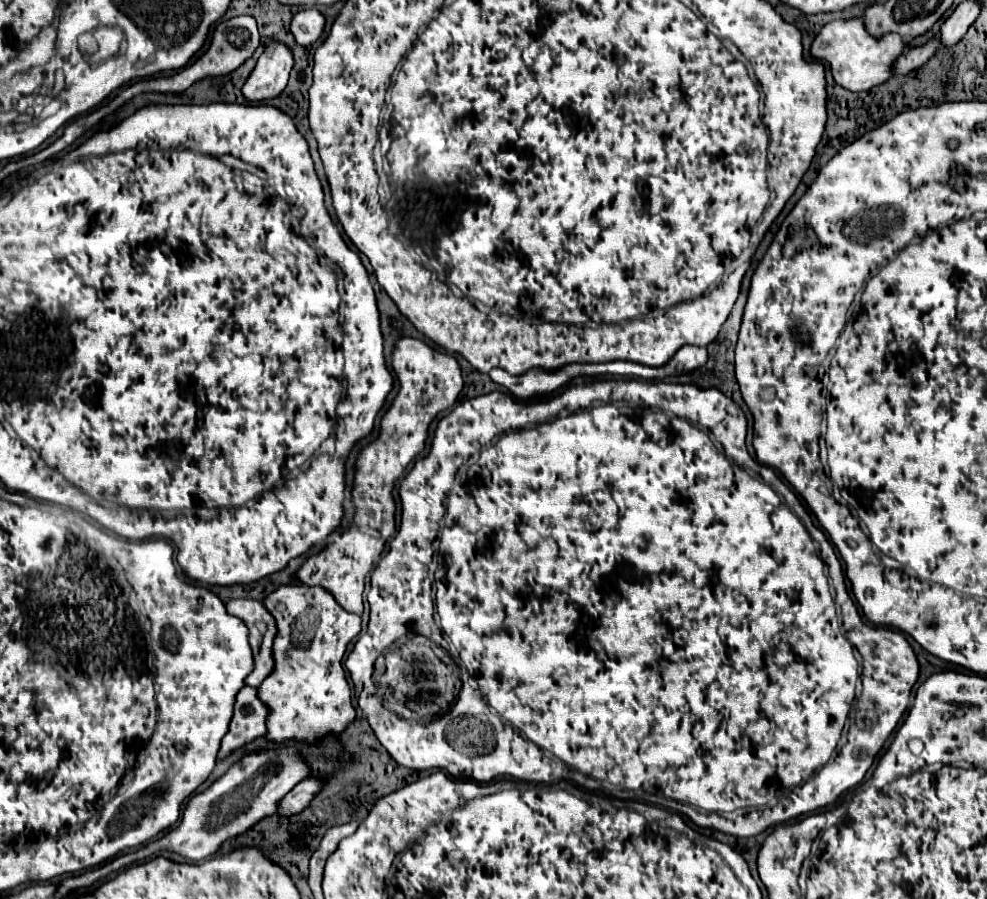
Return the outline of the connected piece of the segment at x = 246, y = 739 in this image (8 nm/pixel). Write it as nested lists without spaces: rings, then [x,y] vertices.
[[[243,687],[235,697],[235,713],[227,735],[221,741],[219,761],[251,743],[253,739],[265,735],[267,707],[259,701],[255,687]]]

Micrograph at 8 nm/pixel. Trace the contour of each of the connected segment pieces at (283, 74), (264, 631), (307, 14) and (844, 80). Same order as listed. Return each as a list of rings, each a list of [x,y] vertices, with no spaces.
[[[271,43],[259,57],[255,69],[243,85],[243,97],[247,103],[263,103],[283,93],[293,69],[293,55],[283,43]]]
[[[231,599],[225,603],[225,609],[239,617],[247,629],[249,629],[249,645],[253,651],[255,667],[245,679],[245,685],[255,685],[259,687],[261,681],[273,671],[273,639],[275,639],[275,619],[271,613],[265,609],[261,601],[255,599]]]
[[[305,9],[293,17],[289,29],[299,45],[309,47],[321,37],[323,25],[325,25],[325,19],[317,9]]]
[[[859,17],[859,19],[839,19],[827,23],[821,29],[821,33],[813,39],[809,53],[815,61],[827,63],[831,67],[835,83],[841,85],[843,89],[869,91],[871,87],[881,85],[893,75],[891,65],[903,51],[905,51],[905,41],[899,35],[889,33],[881,41],[877,41],[865,31],[863,19]]]

